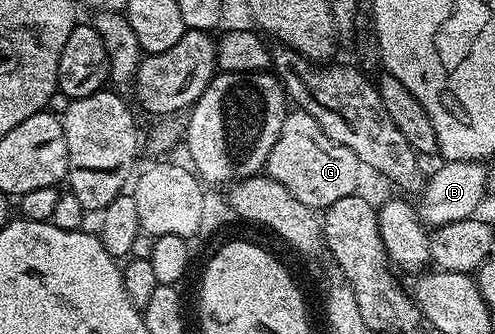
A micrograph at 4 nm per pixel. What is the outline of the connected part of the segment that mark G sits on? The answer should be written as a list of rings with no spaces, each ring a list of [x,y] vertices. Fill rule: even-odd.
[[[294,108],[286,112],[279,139],[275,139],[275,147],[271,147],[265,161],[264,172],[271,179],[283,183],[283,187],[287,187],[287,191],[291,191],[291,195],[308,209],[324,211],[331,203],[349,197],[349,190],[356,181],[356,158],[347,147],[343,147],[343,143],[335,143],[335,139],[331,139],[315,119],[311,119],[311,115]]]

